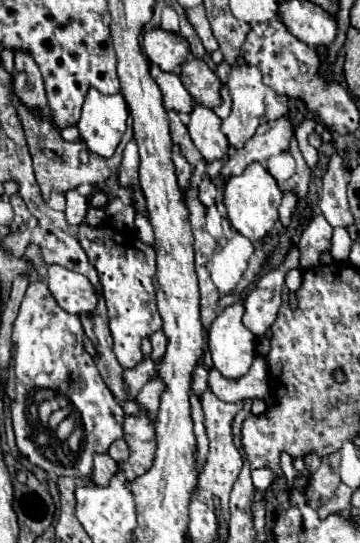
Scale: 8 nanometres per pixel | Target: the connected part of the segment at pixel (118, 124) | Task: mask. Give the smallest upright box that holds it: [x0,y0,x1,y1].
[78,88,128,158]

